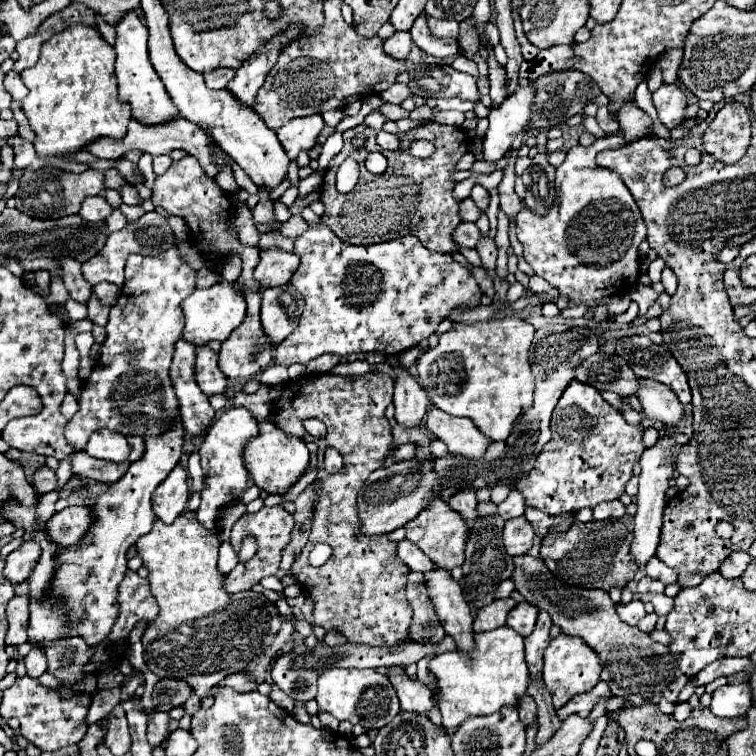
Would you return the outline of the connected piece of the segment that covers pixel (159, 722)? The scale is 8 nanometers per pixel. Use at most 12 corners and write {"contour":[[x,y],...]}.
{"contour":[[152,713],[148,743],[158,747],[168,733],[168,713]]}

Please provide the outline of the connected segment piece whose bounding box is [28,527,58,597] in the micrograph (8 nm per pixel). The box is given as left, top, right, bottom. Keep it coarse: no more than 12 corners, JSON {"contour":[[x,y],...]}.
{"contour":[[44,527],[34,535],[42,557],[30,575],[30,595],[44,595],[54,575],[58,547]]}

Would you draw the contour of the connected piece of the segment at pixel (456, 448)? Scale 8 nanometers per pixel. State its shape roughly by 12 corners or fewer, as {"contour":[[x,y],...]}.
{"contour":[[436,407],[424,425],[450,453],[480,459],[492,443],[470,419]]}

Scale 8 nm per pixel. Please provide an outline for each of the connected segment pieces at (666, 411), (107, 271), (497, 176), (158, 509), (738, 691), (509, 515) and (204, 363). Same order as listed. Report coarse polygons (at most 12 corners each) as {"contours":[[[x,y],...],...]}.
{"contours":[[[642,379],[636,397],[648,419],[676,427],[684,405],[674,391]],[[146,213],[110,233],[82,265],[90,285],[124,285],[132,253],[158,255],[176,239],[166,217]],[[502,171],[480,175],[480,185],[490,191],[498,187]],[[176,465],[152,495],[156,517],[186,511],[188,473]],[[724,685],[712,695],[712,713],[742,717],[752,705],[750,685]],[[512,487],[508,499],[498,505],[502,519],[524,515],[524,497]],[[210,347],[196,349],[196,383],[204,395],[222,395],[228,379]]]}

